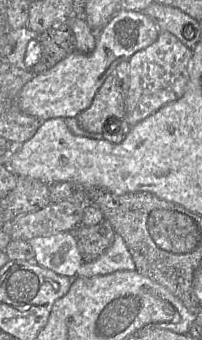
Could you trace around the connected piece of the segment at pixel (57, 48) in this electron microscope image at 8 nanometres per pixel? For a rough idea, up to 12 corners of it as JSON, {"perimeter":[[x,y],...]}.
{"perimeter":[[69,21],[40,34],[40,74],[76,50]]}

